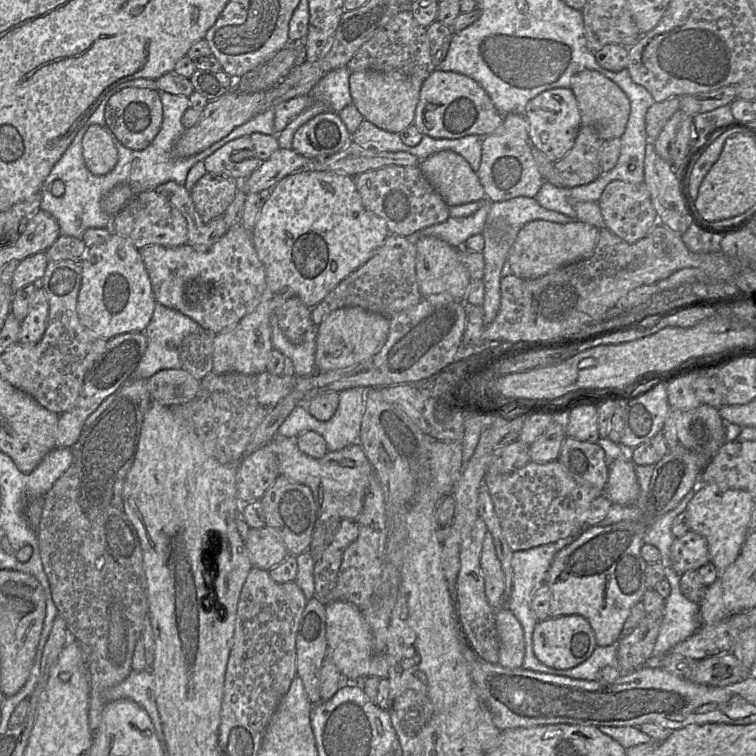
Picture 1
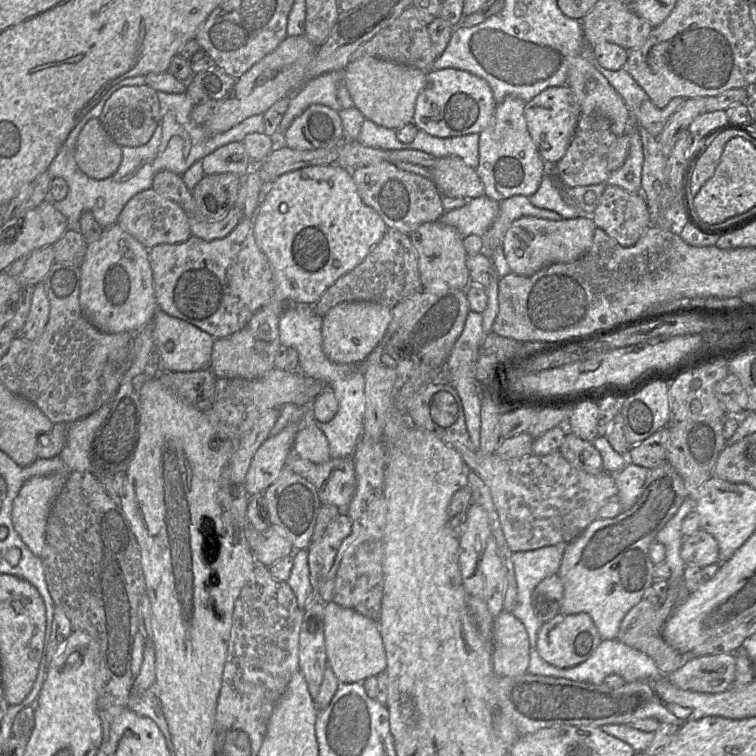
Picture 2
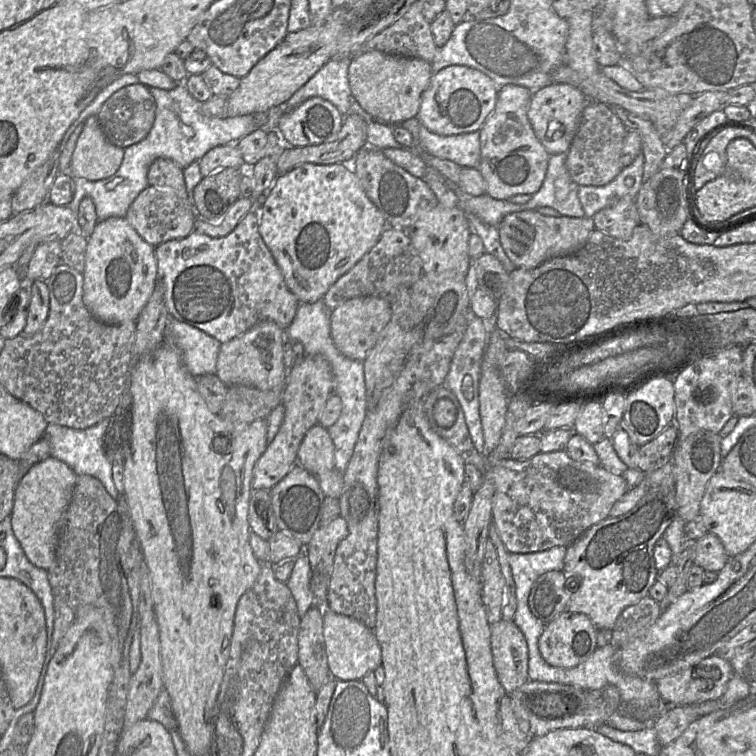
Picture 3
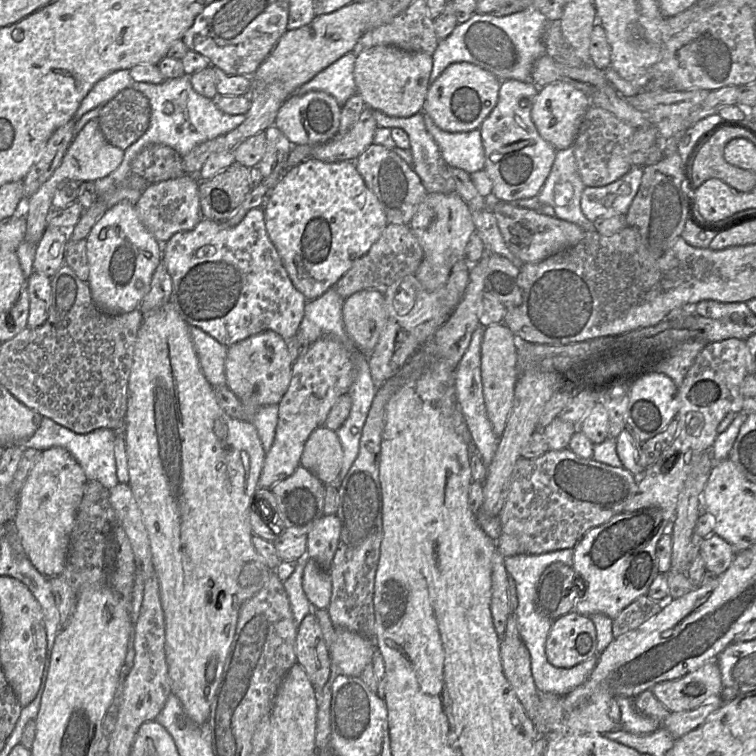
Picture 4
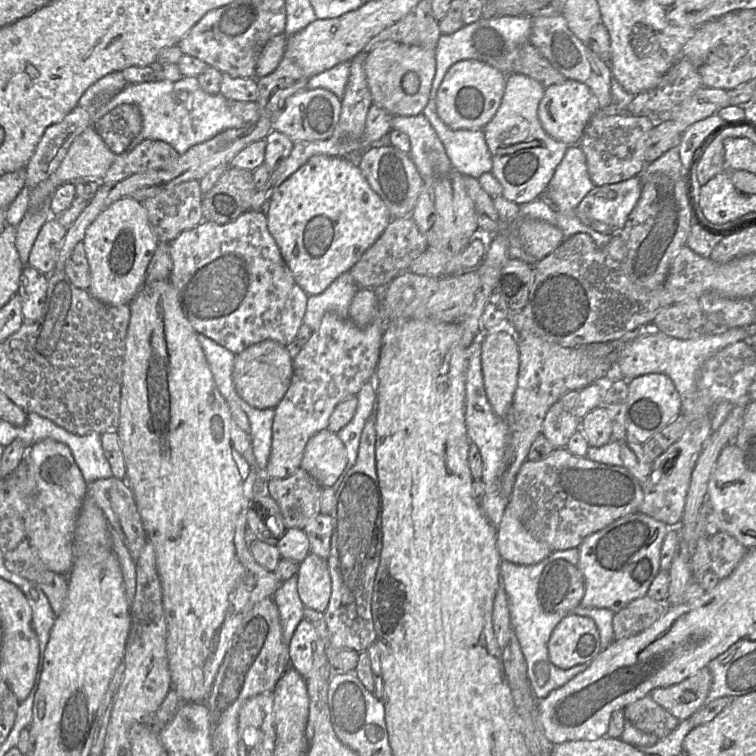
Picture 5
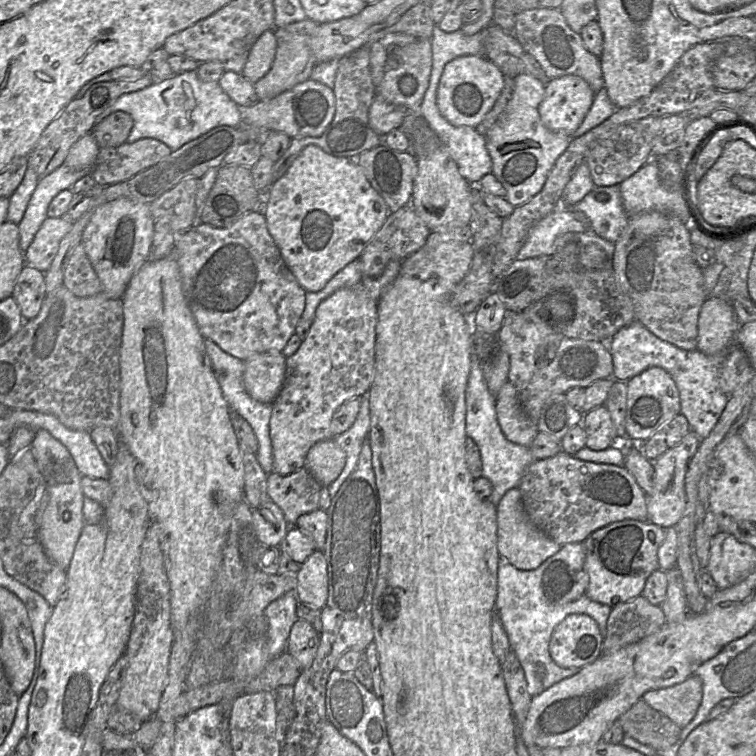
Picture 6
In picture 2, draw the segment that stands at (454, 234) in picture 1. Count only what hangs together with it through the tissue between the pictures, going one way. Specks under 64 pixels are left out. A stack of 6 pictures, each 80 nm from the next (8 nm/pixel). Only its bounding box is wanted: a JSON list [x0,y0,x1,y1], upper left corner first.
[439,195,499,238]

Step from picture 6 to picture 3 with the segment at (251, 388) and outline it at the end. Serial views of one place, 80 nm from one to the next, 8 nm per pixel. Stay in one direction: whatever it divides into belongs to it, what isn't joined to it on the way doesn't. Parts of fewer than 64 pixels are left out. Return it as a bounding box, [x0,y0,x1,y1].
[216,321,288,390]

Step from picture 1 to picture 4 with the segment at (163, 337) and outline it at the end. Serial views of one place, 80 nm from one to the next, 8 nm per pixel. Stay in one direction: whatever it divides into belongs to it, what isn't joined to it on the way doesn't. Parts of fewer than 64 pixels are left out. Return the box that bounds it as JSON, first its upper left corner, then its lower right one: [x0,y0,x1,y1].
[189,325,227,387]

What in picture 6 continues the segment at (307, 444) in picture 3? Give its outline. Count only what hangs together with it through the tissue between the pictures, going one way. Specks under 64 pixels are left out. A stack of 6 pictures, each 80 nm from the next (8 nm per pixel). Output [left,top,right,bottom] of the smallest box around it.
[305,438,345,487]

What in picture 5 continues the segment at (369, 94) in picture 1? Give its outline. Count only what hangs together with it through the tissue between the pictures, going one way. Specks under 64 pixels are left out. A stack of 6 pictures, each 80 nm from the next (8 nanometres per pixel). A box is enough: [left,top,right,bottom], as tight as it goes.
[364,41,436,116]

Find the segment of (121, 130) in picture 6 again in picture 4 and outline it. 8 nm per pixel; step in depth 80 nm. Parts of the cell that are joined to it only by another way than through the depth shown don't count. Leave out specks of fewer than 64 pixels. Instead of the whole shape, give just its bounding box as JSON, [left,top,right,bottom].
[97,87,150,151]

